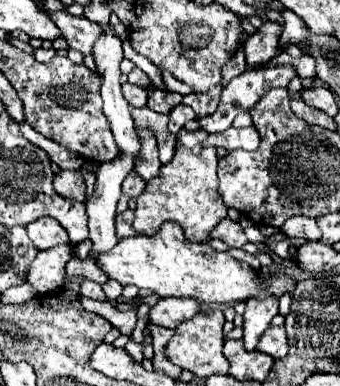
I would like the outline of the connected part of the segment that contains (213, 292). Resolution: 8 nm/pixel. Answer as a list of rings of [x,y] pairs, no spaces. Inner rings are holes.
[[[163,222],[153,236],[137,234],[121,238],[113,250],[97,254],[95,264],[107,278],[117,280],[121,286],[135,284],[161,298],[199,298],[205,304],[245,302],[249,298],[267,298],[271,294],[281,296],[295,288],[295,282],[283,274],[273,274],[271,282],[261,282],[259,274],[253,272],[247,262],[235,260],[229,252],[217,252],[207,242],[189,242],[175,222]]]

